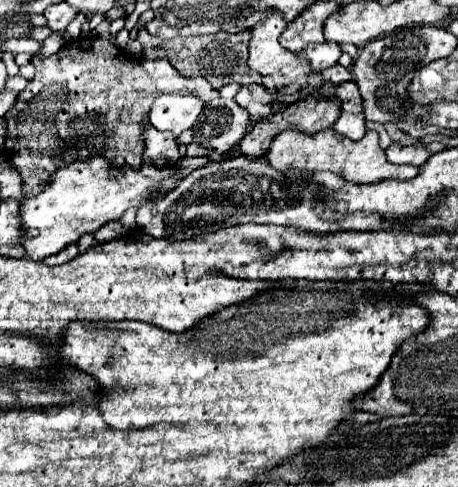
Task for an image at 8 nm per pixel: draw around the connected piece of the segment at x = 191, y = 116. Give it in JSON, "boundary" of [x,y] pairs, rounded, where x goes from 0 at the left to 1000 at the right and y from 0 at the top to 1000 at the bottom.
{"boundary":[[[349,197],[328,226],[328,255],[345,267],[367,267],[380,279],[393,279],[402,267],[415,267],[441,230],[441,205],[424,197]]]}

